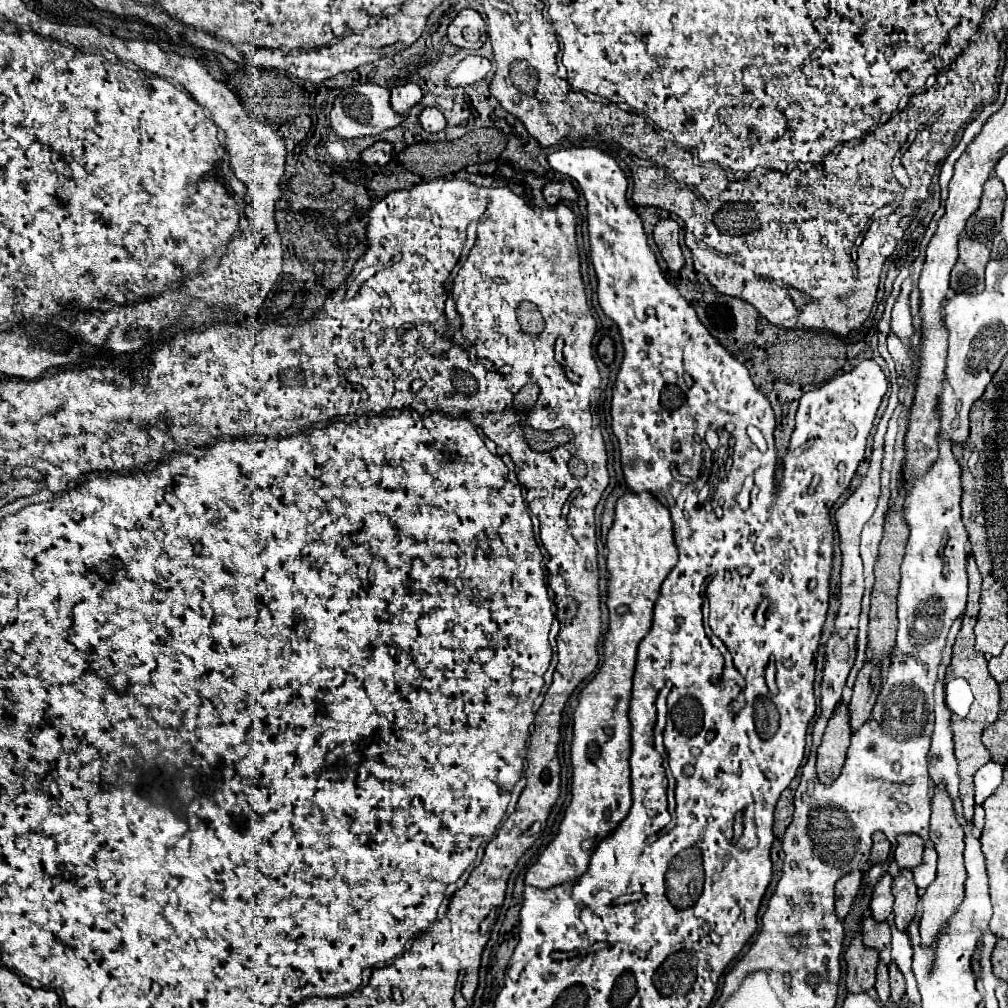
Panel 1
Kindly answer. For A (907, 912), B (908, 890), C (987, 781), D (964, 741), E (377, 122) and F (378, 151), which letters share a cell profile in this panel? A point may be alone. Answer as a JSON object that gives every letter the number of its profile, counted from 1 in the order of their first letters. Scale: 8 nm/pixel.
{"A":1,"B":1,"C":2,"D":3,"E":4,"F":5}

